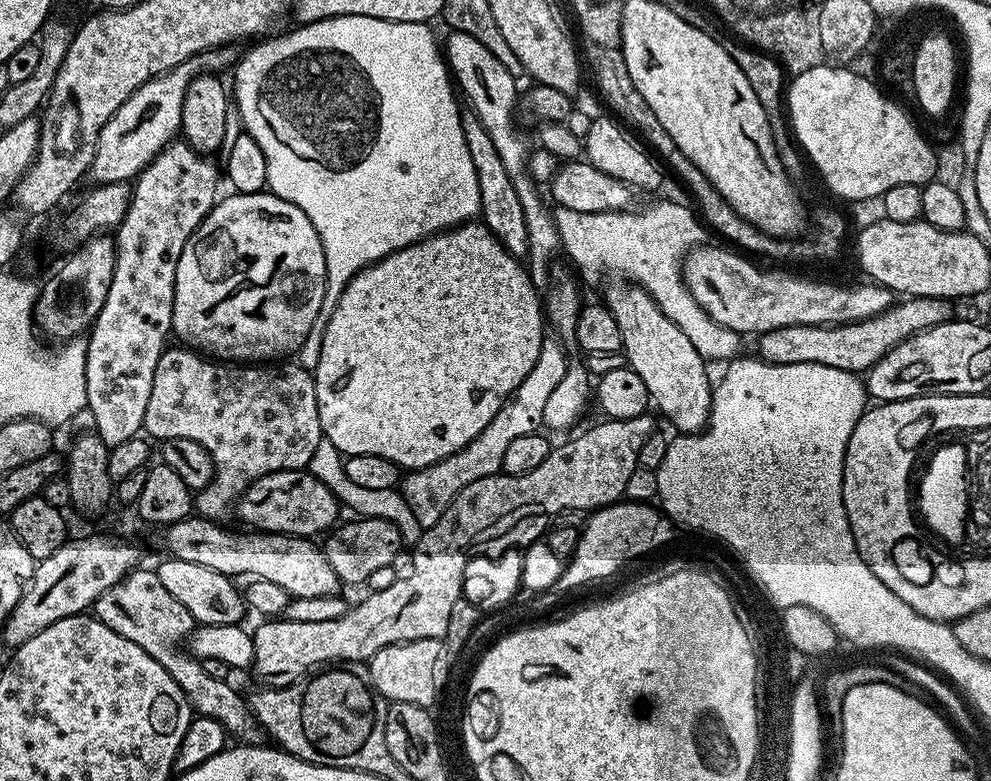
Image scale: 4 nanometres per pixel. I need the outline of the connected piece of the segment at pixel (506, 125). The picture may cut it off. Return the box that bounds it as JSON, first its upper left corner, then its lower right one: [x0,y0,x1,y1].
[442,31,562,290]

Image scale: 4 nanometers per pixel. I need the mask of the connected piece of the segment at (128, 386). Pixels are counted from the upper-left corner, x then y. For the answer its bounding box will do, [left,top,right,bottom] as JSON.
[86,142,218,448]

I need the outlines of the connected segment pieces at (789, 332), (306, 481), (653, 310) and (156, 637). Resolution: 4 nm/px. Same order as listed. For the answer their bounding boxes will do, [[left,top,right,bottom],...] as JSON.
[[757,297,951,374],[234,468,341,538],[602,282,714,434],[96,566,257,737]]

